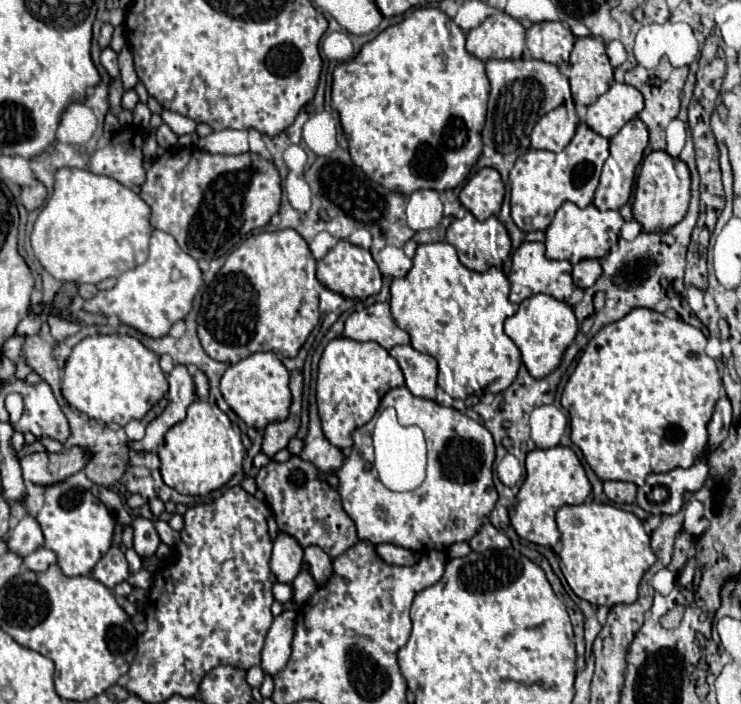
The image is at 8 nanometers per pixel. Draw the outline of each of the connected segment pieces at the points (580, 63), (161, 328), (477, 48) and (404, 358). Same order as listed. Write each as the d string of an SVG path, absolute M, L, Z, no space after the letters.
M578 38L570 58L558 68L568 78L574 102L582 106L594 104L614 82L614 68L600 38Z
M154 230L150 238L148 260L124 272L114 288L102 290L94 298L86 300L84 310L106 316L116 314L120 322L144 332L146 336L162 338L168 334L170 326L176 320L186 318L186 314L192 310L192 300L200 286L202 286L202 272L198 268L198 262L184 250L180 250L174 236L162 230Z
M506 12L488 16L466 34L466 50L480 60L522 58L524 46L524 26Z
M394 346L390 354L398 360L406 386L414 396L420 398L434 398L436 396L436 376L438 376L438 364L430 354L422 354L414 350L412 346Z

